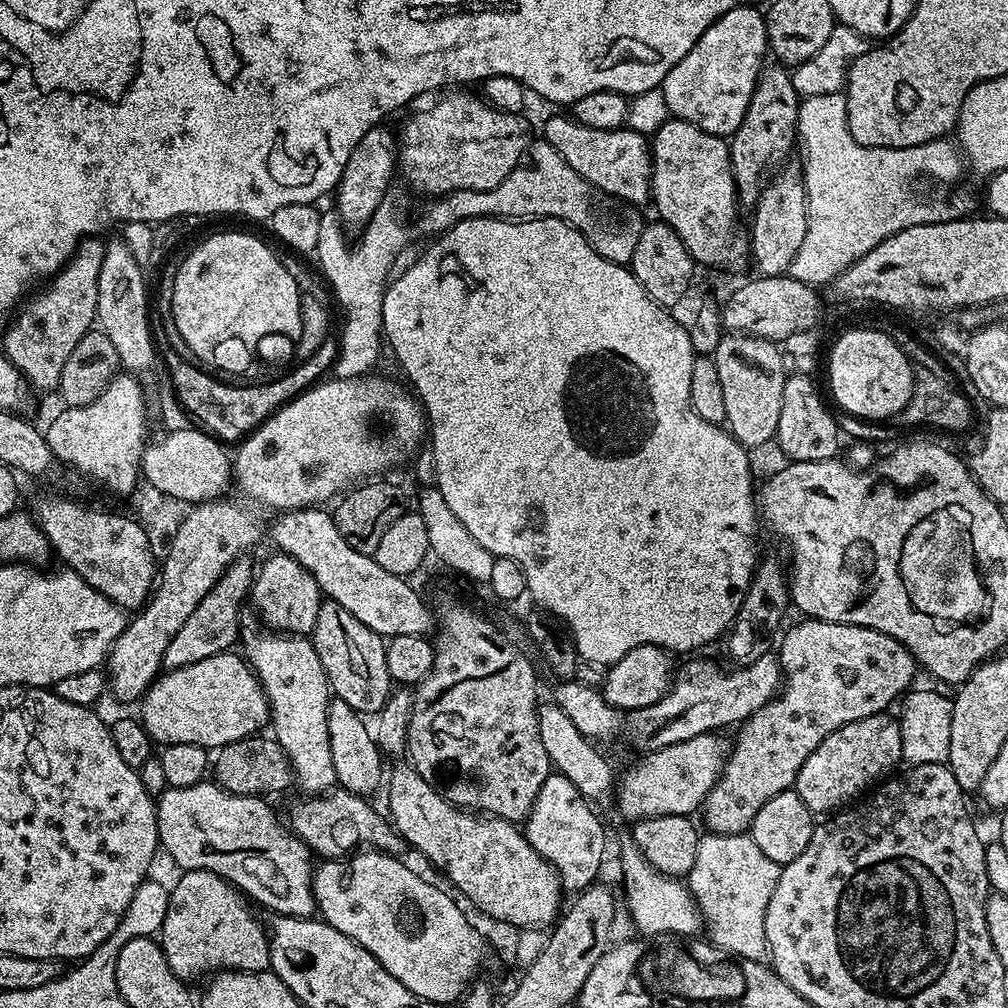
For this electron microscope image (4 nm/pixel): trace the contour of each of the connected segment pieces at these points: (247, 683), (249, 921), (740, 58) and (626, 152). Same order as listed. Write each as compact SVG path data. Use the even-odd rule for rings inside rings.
M236 650L165 671L152 681L140 706L144 729L160 746L193 744L218 750L230 742L257 735L258 730L263 729L260 727L263 724L265 727L270 720L264 687L252 665Z
M206 870L185 871L178 886L169 891L169 908L158 933L170 970L185 982L222 971L267 972L270 958L269 933L252 913L253 905L236 885Z
M751 6L735 8L718 18L705 30L702 38L666 74L662 91L669 113L685 120L706 134L731 137L746 118L746 106L754 92L761 68L765 67L764 52L769 51L765 13Z
M571 115L552 116L544 124L542 139L554 146L558 154L584 179L593 189L605 192L608 196L617 196L628 204L648 204L652 199L652 150L650 140L645 133L635 132L632 128L621 126L619 128L591 128L580 124Z

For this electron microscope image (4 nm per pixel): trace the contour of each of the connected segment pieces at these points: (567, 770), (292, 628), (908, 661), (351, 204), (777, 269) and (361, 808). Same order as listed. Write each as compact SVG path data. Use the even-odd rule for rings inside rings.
M554 702L541 703L538 711L538 730L542 738L542 746L548 755L548 763L559 775L570 778L576 789L583 794L584 799L589 802L597 802L604 795L611 793L614 788L614 776L612 780L612 768L608 760L599 752L597 745L570 722L566 710L562 710Z
M283 554L275 555L261 568L259 565L252 582L251 603L256 603L255 611L269 629L281 634L307 637L318 622L318 610L322 603L320 587L318 582L314 582L314 574L310 574L302 562Z
M811 618L801 619L801 624L796 624L788 633L785 631L778 640L778 659L780 662L780 671L782 673L782 687L777 692L770 703L762 706L762 710L758 710L743 724L739 725L736 736L736 745L731 745L730 751L727 753L724 769L720 771L720 777L714 782L714 786L710 790L710 794L704 799L702 805L702 813L704 812L704 824L709 833L717 832L718 834L738 834L739 832L747 833L751 829L754 822L754 814L758 814L758 810L762 810L762 806L766 806L766 802L770 802L770 798L774 798L774 794L782 794L789 791L795 785L798 778L798 770L802 770L802 762L806 762L806 758L810 758L810 754L814 754L814 750L819 746L826 737L834 734L834 730L838 730L842 726L846 726L855 720L862 718L870 718L879 712L887 713L888 708L896 699L899 701L913 687L912 679L918 673L918 665L916 659L910 654L910 650L906 650L906 646L902 646L902 642L898 642L894 638L890 638L886 634L882 634L878 630L870 630L866 626L854 626L853 624L831 624L825 620L814 620Z
M385 126L371 128L370 131L354 146L350 158L340 175L340 182L334 189L336 205L334 211L340 217L341 225L359 229L370 222L378 206L386 198L384 192L392 180L392 170L398 164L398 140L390 129Z
M784 166L779 169L765 183L764 189L760 192L760 197L757 198L754 207L751 209L752 212L752 228L750 227L750 256L754 261L754 268L756 264L756 272L761 276L782 276L787 273L788 267L790 266L790 262L794 262L794 258L798 254L798 249L802 246L802 238L806 238L806 222L808 221L808 203L806 202L806 190L804 189L804 178L799 167L796 168L788 168L789 166Z
M337 787L323 794L309 795L301 804L294 805L290 827L300 841L320 858L344 858L357 849L403 857L406 851L404 837L381 809L380 812L365 797Z

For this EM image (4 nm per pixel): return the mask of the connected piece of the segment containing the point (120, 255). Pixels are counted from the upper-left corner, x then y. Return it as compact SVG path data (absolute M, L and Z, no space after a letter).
M123 239L107 241L102 266L98 274L98 306L96 316L99 329L107 334L118 353L121 369L136 379L146 380L152 367L158 364L158 350L154 331L148 318L148 292L143 267L137 264Z

